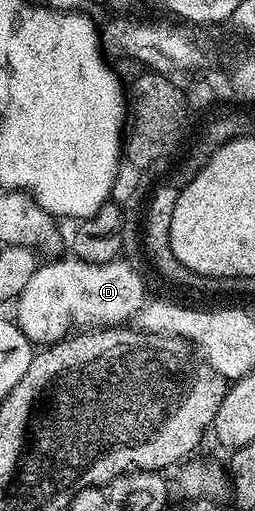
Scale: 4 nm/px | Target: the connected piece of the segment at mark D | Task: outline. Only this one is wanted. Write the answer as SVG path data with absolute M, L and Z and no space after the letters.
M50 259L47 263L39 264L38 270L34 272L32 277L28 279L28 283L24 283L24 289L20 291L18 297L16 298L16 306L18 305L18 317L16 316L16 324L19 329L21 329L22 334L26 336L26 338L33 338L34 333L34 323L40 323L41 327L44 329L54 329L56 331L60 329L66 328L68 325L78 325L82 327L92 327L101 323L107 323L110 325L114 325L117 323L126 323L126 321L135 316L141 310L144 302L147 300L146 293L142 290L142 277L137 273L136 270L133 269L132 266L129 265L128 262L122 261L123 259L115 259L113 261L105 261L103 265L97 265L96 263L88 263L87 261L79 261L77 259L69 259L70 261L52 261L56 259Z

